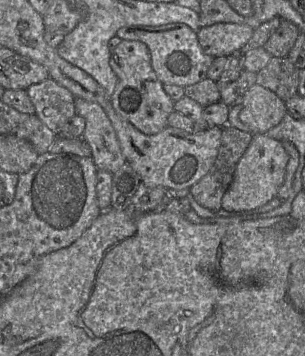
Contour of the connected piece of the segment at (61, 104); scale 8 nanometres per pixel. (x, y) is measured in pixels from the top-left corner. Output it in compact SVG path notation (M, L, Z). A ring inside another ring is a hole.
M50 76L33 84L26 92L35 107L36 116L58 136L63 125L76 114L75 96Z

